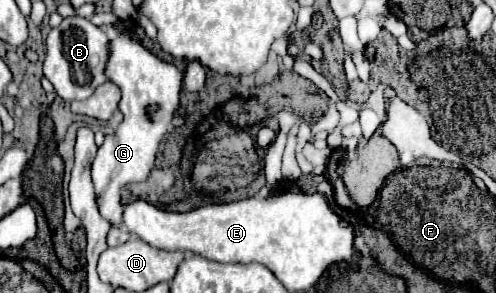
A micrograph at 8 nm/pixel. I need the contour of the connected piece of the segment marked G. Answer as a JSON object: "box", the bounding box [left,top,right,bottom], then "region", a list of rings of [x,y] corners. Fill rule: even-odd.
{"box":[91,34,183,226],"region":[[[121,34],[111,40],[111,56],[107,66],[107,78],[121,88],[119,112],[123,120],[119,126],[105,136],[103,146],[99,146],[97,156],[93,160],[91,178],[97,196],[99,214],[111,224],[121,226],[121,188],[129,182],[145,182],[151,174],[157,146],[163,140],[171,116],[179,106],[179,92],[183,88],[183,72],[177,70],[175,64],[163,62],[145,50],[139,42]],[[155,108],[153,112],[149,112]]]}

